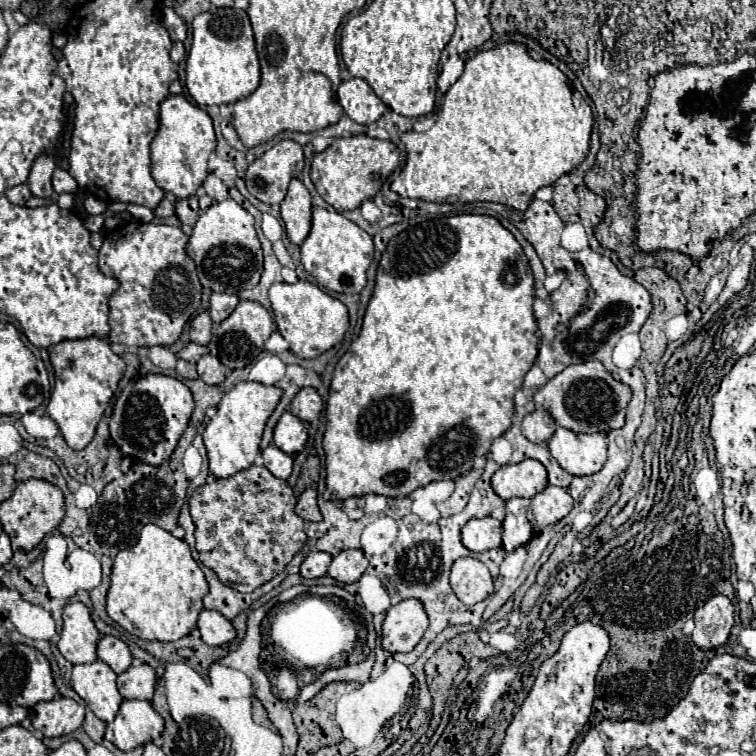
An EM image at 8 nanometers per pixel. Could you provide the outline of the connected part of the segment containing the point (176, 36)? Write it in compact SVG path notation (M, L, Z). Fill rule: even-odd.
M172 8L162 10L162 24L164 24L164 28L168 30L168 34L174 42L176 40L180 40L180 42L186 40L186 24Z

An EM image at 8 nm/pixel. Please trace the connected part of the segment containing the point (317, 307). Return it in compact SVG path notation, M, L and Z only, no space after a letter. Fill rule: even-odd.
M298 280L296 284L286 284L286 282L274 284L270 288L270 302L278 330L298 358L310 360L324 354L344 338L350 324L348 308L340 300L332 298L316 284L310 284L306 280Z

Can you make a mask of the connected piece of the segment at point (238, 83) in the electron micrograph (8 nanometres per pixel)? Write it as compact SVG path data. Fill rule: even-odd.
M212 8L204 14L198 14L192 22L194 42L186 60L186 88L198 106L210 104L232 104L240 98L250 96L260 84L260 64L254 48L254 32L248 20L248 14L238 8Z

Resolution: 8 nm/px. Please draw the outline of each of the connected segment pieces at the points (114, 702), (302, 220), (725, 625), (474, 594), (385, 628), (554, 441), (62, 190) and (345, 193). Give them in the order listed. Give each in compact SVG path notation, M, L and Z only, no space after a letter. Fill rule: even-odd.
M96 660L92 664L76 664L70 684L100 720L114 720L122 704L122 696L116 688L116 674L106 662Z
M292 178L288 194L280 206L280 214L286 224L286 234L290 242L300 246L310 232L312 202L310 202L308 188L298 178Z
M718 594L696 610L694 622L696 628L692 632L692 642L700 650L720 648L730 636L730 628L734 624L734 606L726 596Z
M458 558L452 564L450 584L464 604L476 604L494 592L494 582L486 564L476 558Z
M408 598L388 608L382 624L382 648L386 652L412 652L428 628L428 616L420 600Z
M556 428L548 442L556 462L572 476L590 476L600 472L606 462L606 442L602 434L574 434Z
M56 168L54 170L52 186L54 186L56 194L76 194L76 190L78 190L76 180L66 170L62 170L62 168Z
M358 134L350 138L336 138L328 150L314 154L310 178L318 194L338 212L354 210L360 208L364 200L374 198L380 192L382 184L394 172L398 162L400 162L400 152L394 142L376 140L366 134Z

